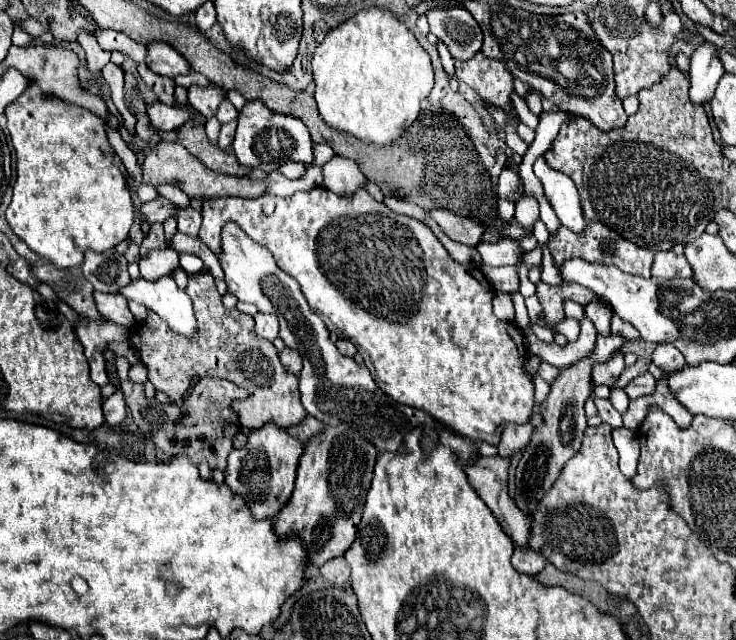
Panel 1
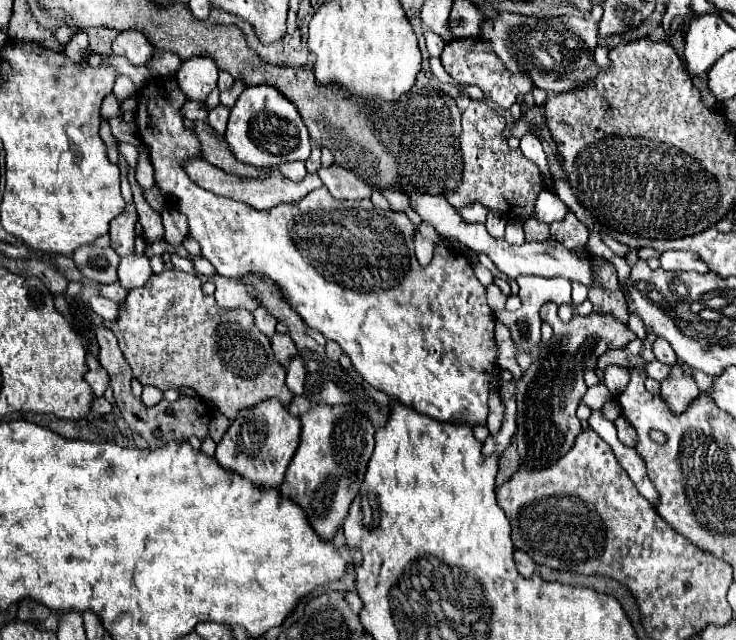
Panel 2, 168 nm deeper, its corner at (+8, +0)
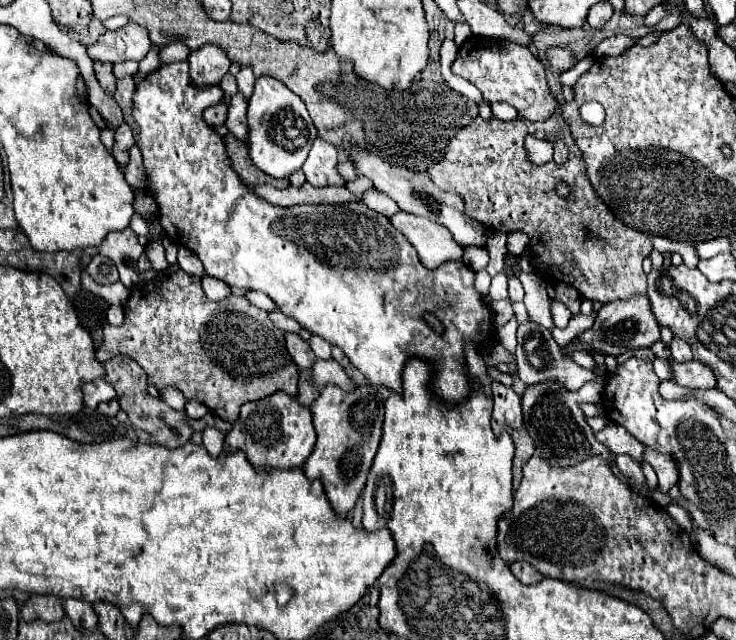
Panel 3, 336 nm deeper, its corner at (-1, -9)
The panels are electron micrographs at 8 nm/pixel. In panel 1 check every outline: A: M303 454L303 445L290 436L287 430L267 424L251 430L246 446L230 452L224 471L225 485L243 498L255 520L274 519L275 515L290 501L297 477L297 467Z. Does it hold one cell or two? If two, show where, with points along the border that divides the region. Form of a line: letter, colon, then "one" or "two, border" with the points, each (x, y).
A: one

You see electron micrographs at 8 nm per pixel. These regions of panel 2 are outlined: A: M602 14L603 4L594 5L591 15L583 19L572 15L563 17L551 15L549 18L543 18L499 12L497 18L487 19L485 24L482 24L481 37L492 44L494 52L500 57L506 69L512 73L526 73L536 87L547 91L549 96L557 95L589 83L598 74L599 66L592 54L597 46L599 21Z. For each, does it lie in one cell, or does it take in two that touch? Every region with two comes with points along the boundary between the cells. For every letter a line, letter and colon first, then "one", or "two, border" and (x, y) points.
A: one

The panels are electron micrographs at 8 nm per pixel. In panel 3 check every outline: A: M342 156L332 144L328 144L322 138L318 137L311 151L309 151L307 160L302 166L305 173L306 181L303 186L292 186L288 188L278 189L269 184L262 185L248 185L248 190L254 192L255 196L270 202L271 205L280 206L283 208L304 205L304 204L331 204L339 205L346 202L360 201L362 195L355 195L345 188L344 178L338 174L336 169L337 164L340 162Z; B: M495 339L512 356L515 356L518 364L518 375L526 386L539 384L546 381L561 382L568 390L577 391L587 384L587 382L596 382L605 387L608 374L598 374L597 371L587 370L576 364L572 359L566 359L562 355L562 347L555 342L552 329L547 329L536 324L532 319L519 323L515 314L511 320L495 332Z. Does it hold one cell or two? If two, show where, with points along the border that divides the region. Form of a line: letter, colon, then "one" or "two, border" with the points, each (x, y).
A: two, border (305, 181), (316, 186), (343, 185)
B: two, border (519, 323), (515, 332), (515, 356)

